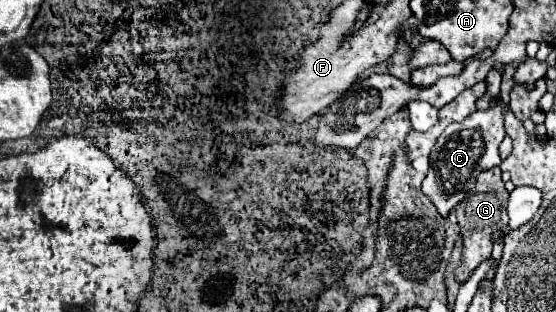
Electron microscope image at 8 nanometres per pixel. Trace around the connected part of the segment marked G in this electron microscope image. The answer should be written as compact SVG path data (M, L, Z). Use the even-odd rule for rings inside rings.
M493 167L485 173L481 173L481 177L477 179L475 191L461 203L457 205L455 213L457 213L457 221L461 227L461 235L463 235L463 257L461 257L461 265L455 267L453 275L457 283L465 283L473 271L491 257L493 251L493 243L491 243L491 233L497 229L505 229L508 225L509 218L507 215L507 202L509 193L505 189L505 183L501 181L501 169Z

